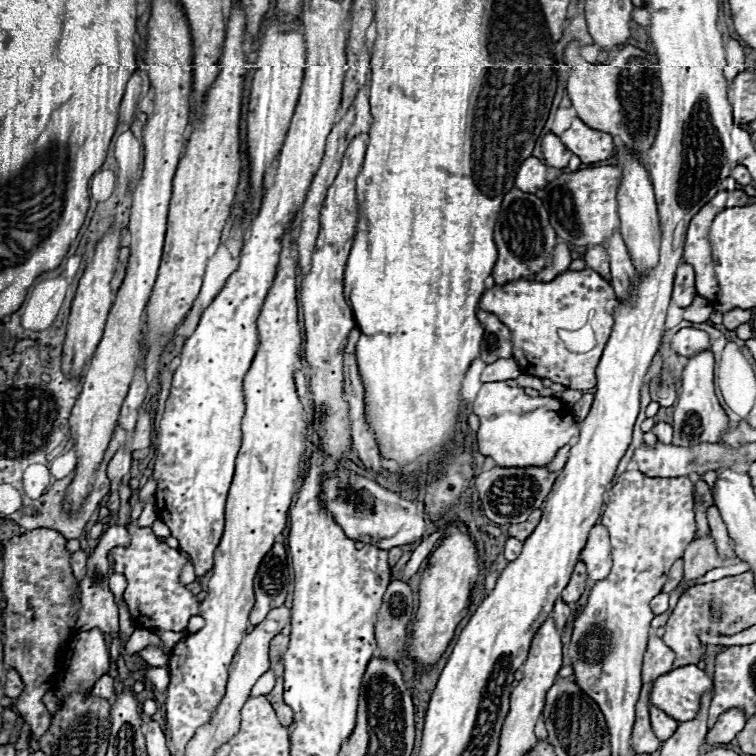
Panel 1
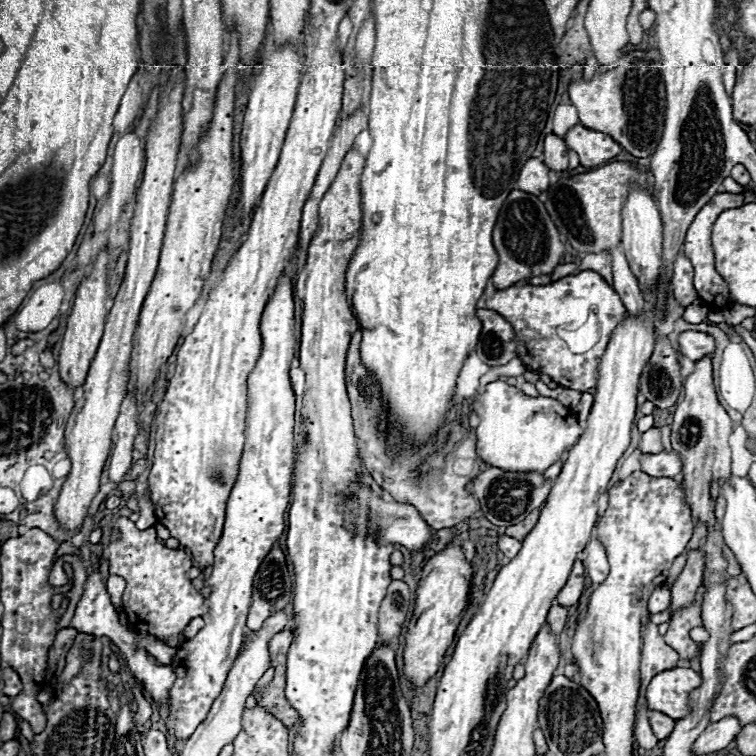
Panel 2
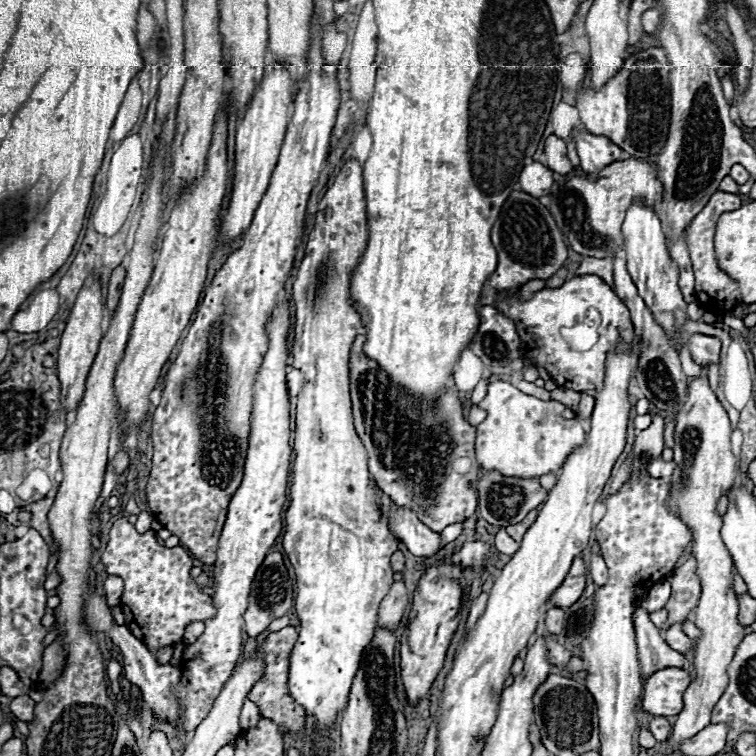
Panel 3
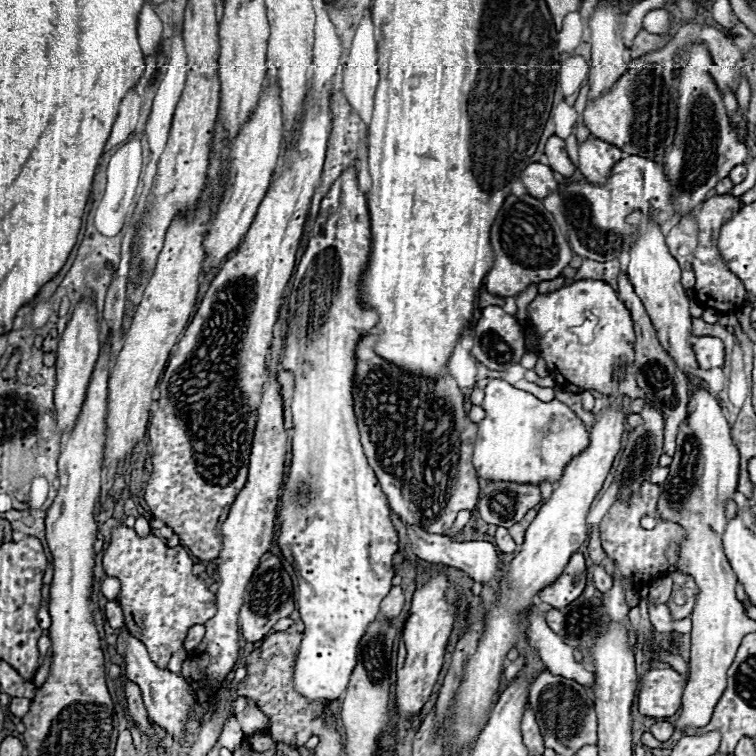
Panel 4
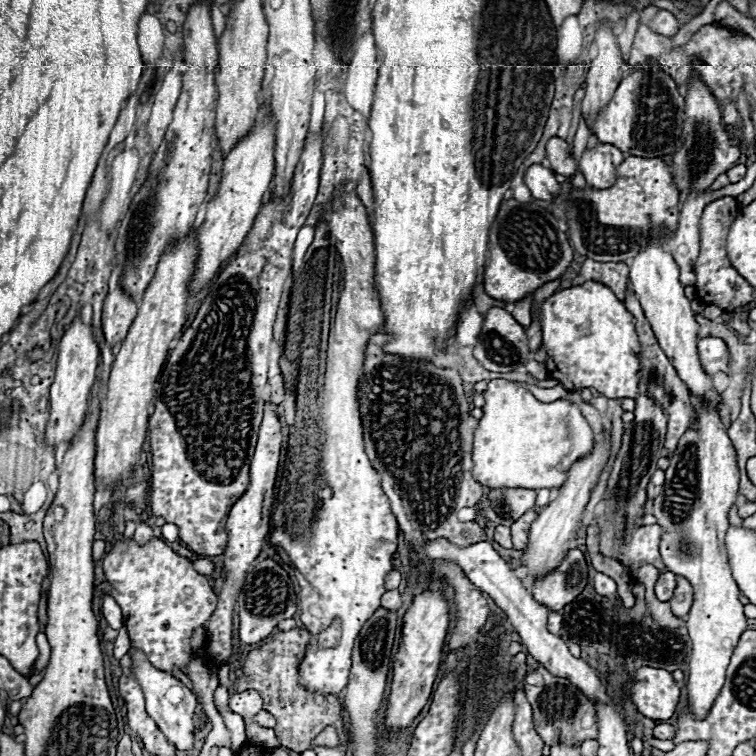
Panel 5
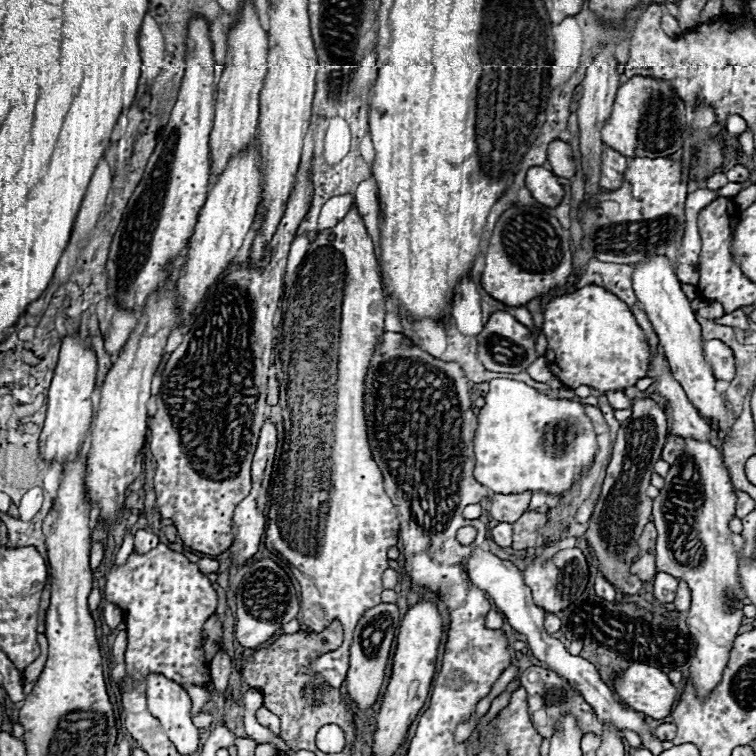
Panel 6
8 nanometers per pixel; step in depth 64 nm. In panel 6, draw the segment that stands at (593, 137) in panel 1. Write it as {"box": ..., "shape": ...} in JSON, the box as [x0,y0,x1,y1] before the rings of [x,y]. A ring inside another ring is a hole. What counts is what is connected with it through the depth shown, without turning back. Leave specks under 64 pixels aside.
{"box":[598,146,626,190],"shape":[[[606,146],[600,156],[600,180],[598,186],[602,190],[614,190],[622,184],[622,172],[626,170],[626,156],[616,152],[614,148]]]}

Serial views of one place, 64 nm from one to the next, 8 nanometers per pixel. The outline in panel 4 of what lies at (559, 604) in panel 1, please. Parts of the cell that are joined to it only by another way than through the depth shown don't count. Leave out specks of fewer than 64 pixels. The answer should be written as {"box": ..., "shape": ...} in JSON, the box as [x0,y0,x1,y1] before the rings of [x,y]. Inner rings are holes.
{"box":[546,608,566,633],"shape":[[[552,608],[552,610],[548,610],[548,614],[546,614],[546,624],[548,624],[555,633],[559,633],[564,630],[564,626],[566,626],[566,615],[560,610]]]}

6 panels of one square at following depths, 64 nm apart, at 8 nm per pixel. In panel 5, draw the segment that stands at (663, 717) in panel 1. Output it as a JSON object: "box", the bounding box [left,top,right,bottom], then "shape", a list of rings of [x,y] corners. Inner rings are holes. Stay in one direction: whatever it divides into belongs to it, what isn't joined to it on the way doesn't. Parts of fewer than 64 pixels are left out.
{"box":[652,722,676,740],"shape":[[[662,722],[662,724],[654,726],[652,734],[654,734],[654,738],[660,738],[660,740],[670,740],[670,738],[674,738],[674,734],[676,734],[676,728],[674,728],[672,724],[666,724],[666,722]]]}

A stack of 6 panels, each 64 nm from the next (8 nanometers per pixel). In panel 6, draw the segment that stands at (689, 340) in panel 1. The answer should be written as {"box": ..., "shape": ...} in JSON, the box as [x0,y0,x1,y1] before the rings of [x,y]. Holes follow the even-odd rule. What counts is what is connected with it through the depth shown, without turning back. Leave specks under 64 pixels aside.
{"box":[702,340,736,382],"shape":[[[704,340],[702,350],[704,350],[706,362],[712,366],[714,376],[730,382],[734,378],[734,374],[736,374],[732,350],[720,340]]]}

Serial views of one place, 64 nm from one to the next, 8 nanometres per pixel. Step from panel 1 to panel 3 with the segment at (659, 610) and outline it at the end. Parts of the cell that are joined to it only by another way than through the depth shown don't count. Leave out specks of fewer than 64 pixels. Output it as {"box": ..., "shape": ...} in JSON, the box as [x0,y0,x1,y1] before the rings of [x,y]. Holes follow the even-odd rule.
{"box":[644,580,670,612],"shape":[[[662,580],[658,584],[654,584],[646,596],[646,602],[644,602],[644,608],[648,612],[656,612],[656,610],[662,610],[666,606],[670,598],[670,582],[668,580]]]}

